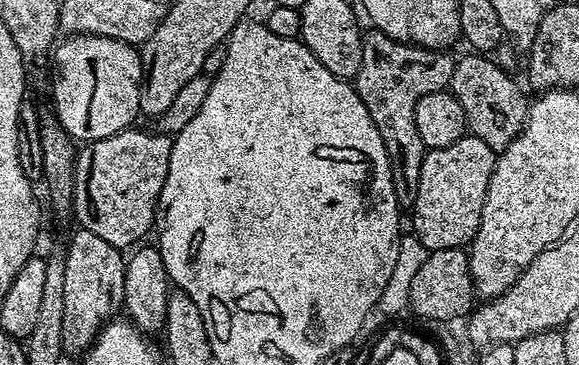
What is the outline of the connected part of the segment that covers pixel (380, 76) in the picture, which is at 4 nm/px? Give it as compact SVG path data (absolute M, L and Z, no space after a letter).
M374 29L363 36L361 69L355 74L353 86L361 101L365 101L369 117L373 117L381 133L381 141L385 141L385 153L389 153L393 173L393 189L400 208L409 209L415 204L425 154L415 120L417 101L429 93L448 90L456 62L456 56L446 50L434 51L416 47L414 43L402 43Z

